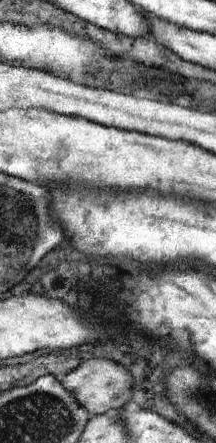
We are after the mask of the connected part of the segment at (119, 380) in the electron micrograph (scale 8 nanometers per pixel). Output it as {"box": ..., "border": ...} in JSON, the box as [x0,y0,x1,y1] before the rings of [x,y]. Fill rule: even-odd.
{"box":[59,358,132,416],"border":[[[88,358],[81,360],[80,364],[62,376],[59,380],[75,399],[80,407],[86,408],[91,416],[104,415],[108,410],[120,411],[124,404],[132,398],[132,376],[124,366],[110,362],[110,360],[100,360],[100,358]]]}

